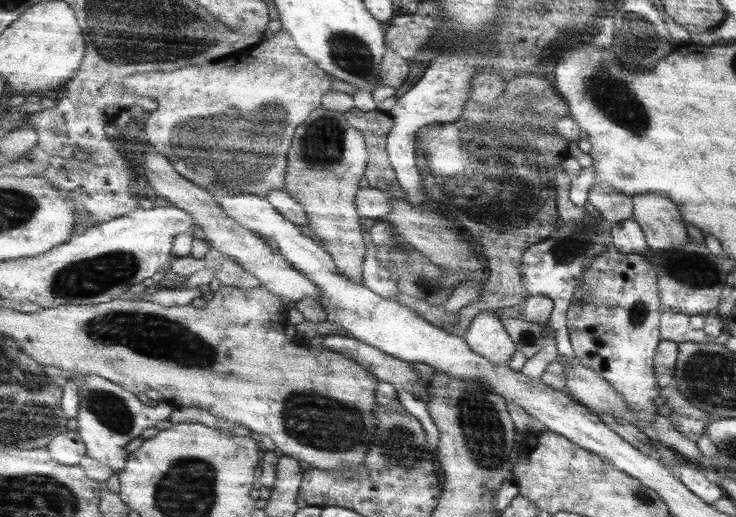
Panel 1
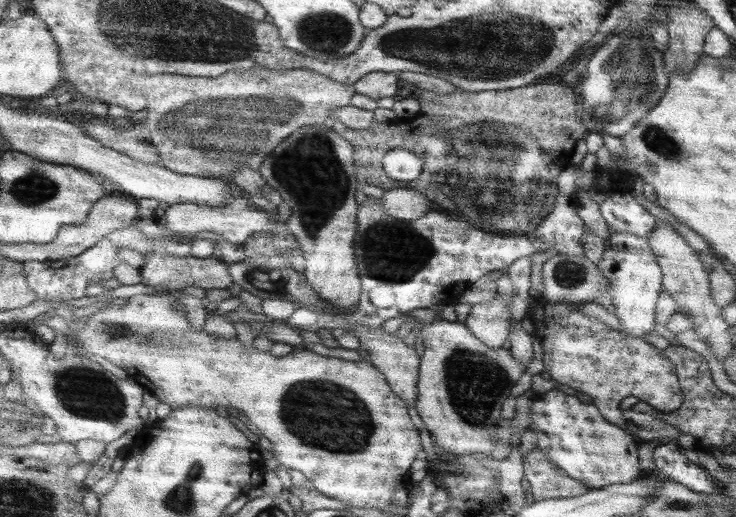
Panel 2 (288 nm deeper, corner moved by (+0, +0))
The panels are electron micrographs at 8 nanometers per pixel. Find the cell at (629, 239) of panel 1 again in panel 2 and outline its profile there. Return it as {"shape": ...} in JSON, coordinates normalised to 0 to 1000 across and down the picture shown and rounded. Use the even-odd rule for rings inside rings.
{"shape":[[[827,375],[817,395],[814,410],[819,429],[836,445],[836,453],[860,453],[876,460],[887,437],[890,422],[874,402],[857,375]]]}

